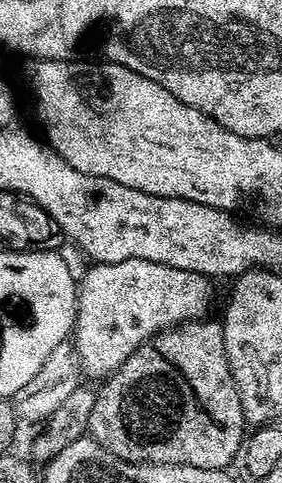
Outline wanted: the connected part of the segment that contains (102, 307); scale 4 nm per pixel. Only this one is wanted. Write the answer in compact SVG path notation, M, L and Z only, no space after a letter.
M147 260L103 262L90 267L77 282L73 342L79 345L82 369L91 378L106 380L133 356L137 347L156 334L185 322L208 317L212 279L205 274L153 264Z

